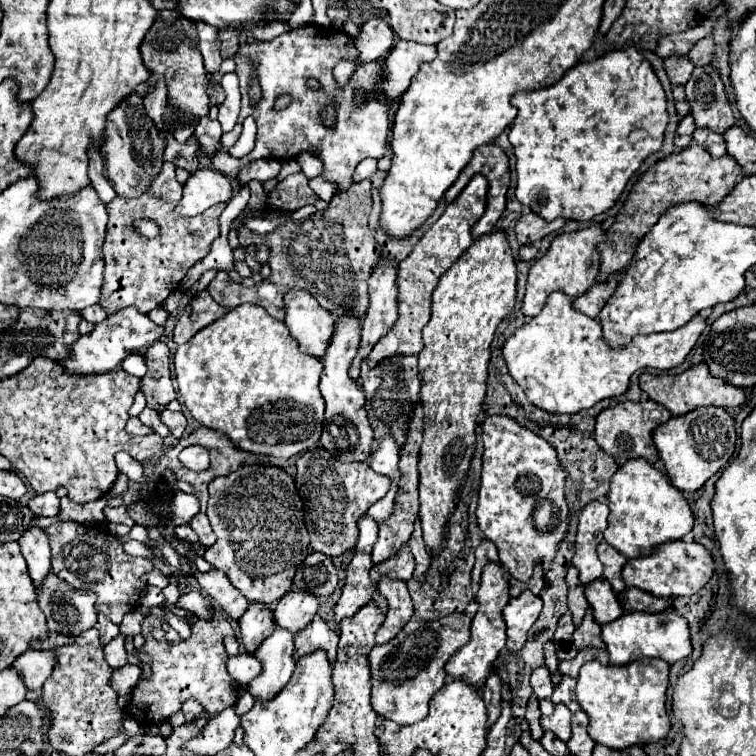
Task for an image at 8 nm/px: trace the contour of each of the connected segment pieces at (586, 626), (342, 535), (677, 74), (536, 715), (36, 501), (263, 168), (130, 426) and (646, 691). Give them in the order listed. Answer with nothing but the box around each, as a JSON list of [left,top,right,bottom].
[[574,607,604,649],[296,447,390,557],[664,55,694,85],[526,695,544,741],[30,491,60,517],[238,159,281,185],[126,417,152,435],[576,659,670,749]]

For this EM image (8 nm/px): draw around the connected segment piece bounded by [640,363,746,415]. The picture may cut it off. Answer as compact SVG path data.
M698 363L678 375L652 375L652 373L644 371L640 375L640 389L646 391L650 395L650 399L662 403L672 415L684 415L684 413L688 413L696 407L704 407L704 405L734 409L746 401L746 395L740 387L734 387L734 385L710 375L706 363Z

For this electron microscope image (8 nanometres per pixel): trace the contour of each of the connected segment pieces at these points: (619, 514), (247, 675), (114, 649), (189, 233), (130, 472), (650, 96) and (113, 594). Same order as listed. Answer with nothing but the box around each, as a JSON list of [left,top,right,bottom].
[[604,457,694,559],[226,653,262,687],[104,635,128,669],[100,163,226,315],[116,451,144,483],[508,47,668,221],[48,521,154,623]]

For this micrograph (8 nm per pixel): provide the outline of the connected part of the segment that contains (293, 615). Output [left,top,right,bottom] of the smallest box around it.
[274,591,318,633]

